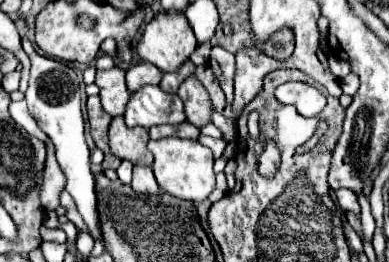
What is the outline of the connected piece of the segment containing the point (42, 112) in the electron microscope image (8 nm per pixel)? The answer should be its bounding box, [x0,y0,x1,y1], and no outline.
[21,37,100,239]

